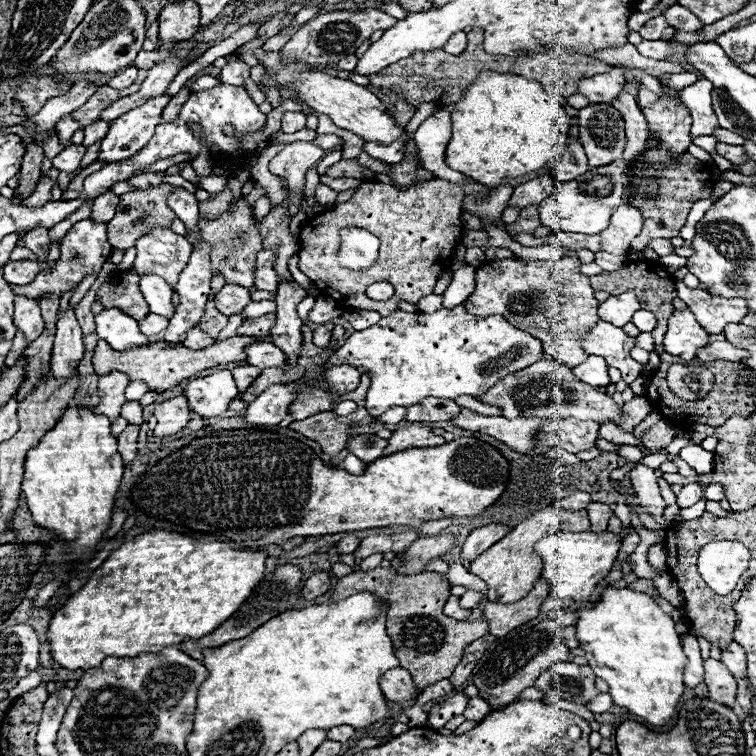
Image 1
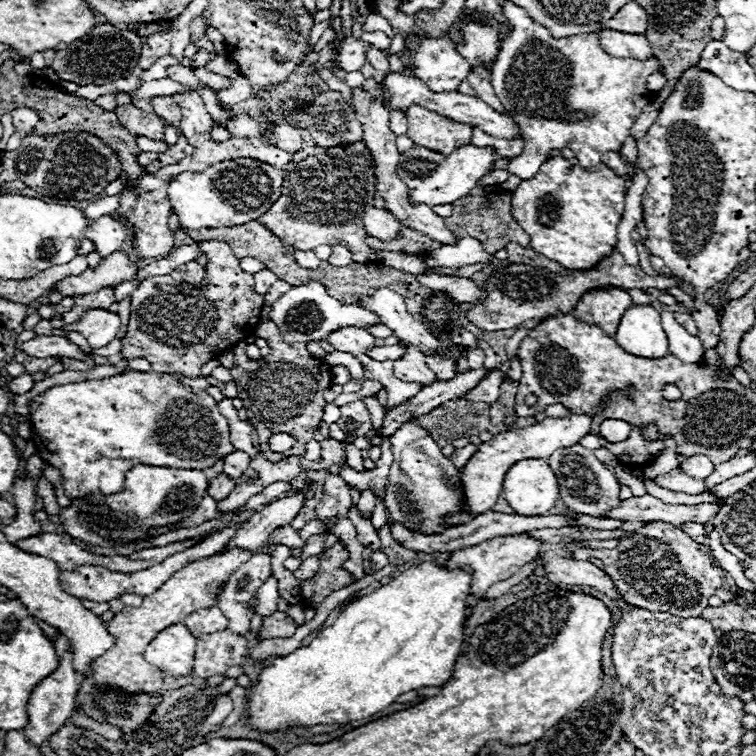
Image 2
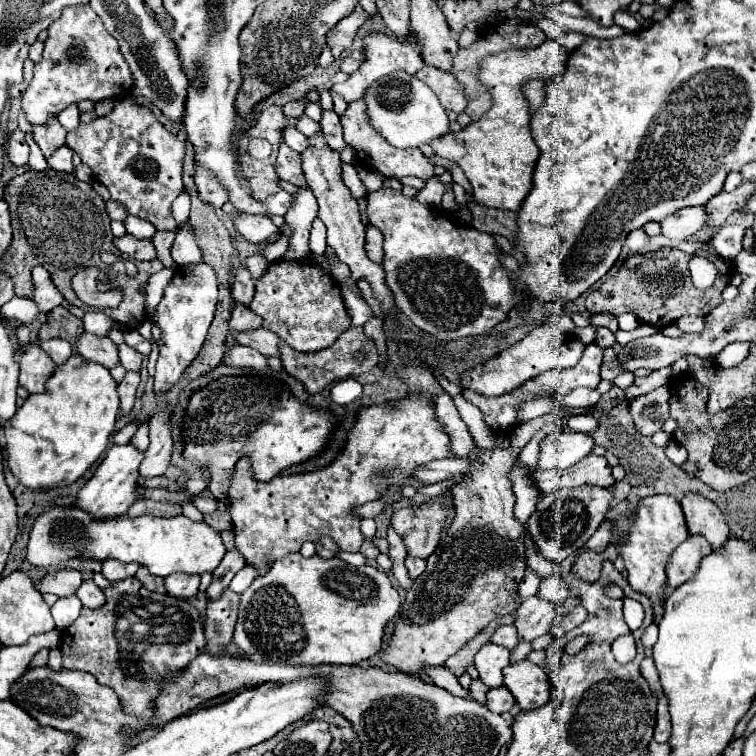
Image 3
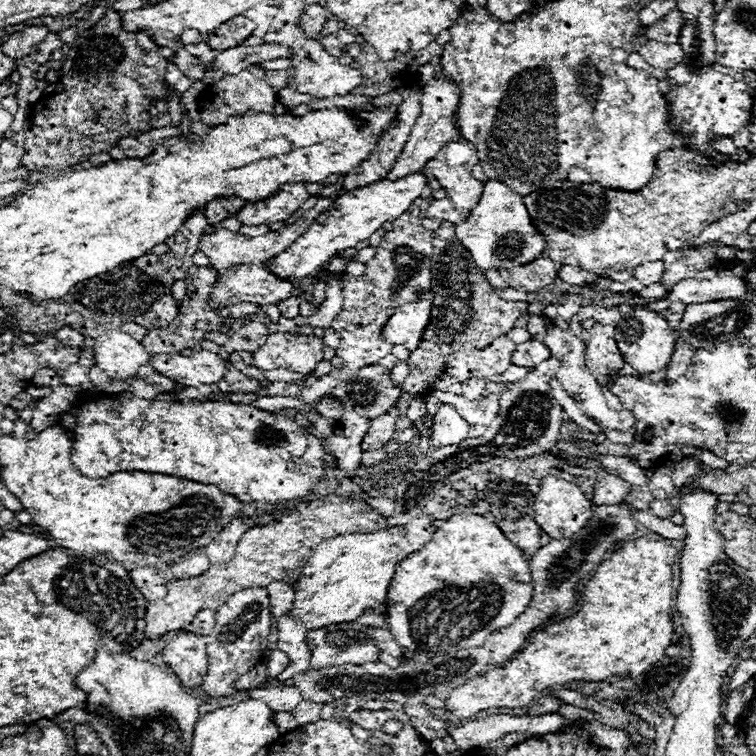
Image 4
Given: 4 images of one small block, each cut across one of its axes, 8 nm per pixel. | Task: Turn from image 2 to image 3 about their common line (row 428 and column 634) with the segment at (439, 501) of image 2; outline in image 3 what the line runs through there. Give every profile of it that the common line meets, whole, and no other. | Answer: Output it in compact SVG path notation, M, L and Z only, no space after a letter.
M660 386L648 394L634 398L628 404L630 414L634 418L634 426L642 436L656 434L662 428L662 424L670 418L670 414L668 414L670 396L672 396L672 388Z

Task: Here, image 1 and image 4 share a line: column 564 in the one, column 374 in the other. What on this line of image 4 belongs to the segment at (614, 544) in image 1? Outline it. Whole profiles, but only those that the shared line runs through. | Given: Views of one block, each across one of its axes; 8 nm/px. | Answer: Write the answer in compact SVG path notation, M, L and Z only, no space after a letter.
M418 516L406 526L392 526L370 534L338 534L322 540L314 550L314 556L302 568L302 576L296 582L294 608L290 616L310 628L320 628L330 622L356 620L368 608L374 608L386 600L388 584L394 576L396 564L410 552L420 550L434 534L434 518Z

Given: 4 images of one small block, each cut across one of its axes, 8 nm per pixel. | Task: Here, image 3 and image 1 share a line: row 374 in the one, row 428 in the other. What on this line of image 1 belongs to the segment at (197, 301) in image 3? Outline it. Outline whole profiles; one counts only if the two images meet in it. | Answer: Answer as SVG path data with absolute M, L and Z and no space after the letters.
M176 396L172 400L158 404L154 414L158 418L158 426L154 428L154 436L160 436L160 438L174 436L190 420L190 408L188 408L184 396Z

